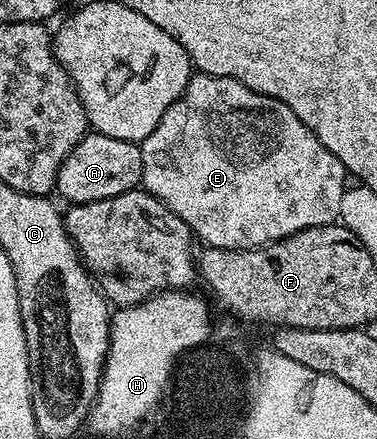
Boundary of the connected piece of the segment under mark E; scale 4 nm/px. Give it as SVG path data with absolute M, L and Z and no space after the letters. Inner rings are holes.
M193 72L192 78L188 80L188 86L184 88L184 94L162 115L158 127L146 135L146 139L139 142L142 151L142 175L140 176L142 188L152 196L159 204L163 205L173 217L182 219L197 238L204 240L205 246L214 249L258 249L271 245L274 241L281 241L283 237L294 235L303 229L318 227L319 225L331 225L339 215L339 203L346 188L346 170L344 164L336 158L327 147L278 99L270 95L262 95L246 83L238 83L233 77L215 77L209 73Z

